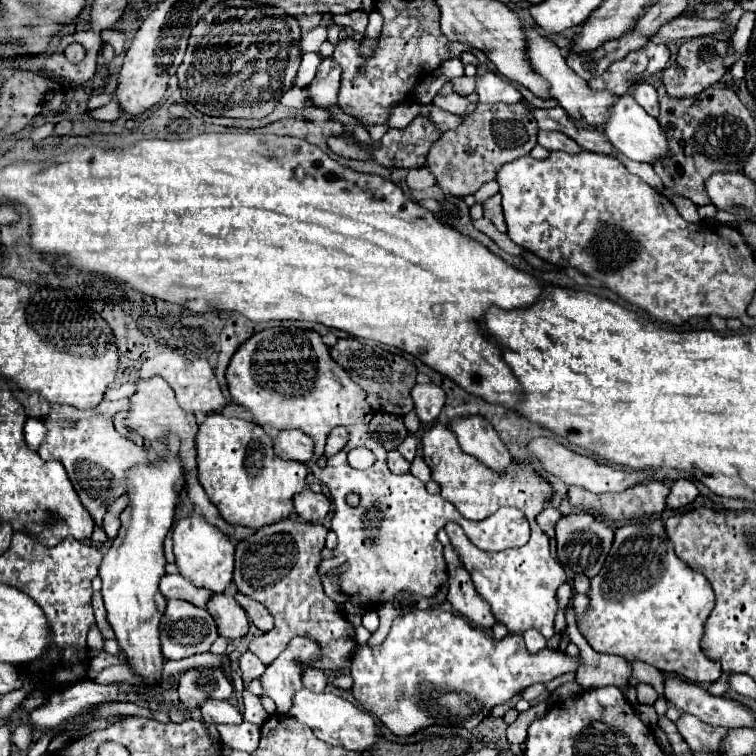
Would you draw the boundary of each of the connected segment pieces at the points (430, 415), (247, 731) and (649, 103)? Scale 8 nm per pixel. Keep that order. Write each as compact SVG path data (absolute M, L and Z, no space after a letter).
M430 382L430 384L416 384L412 388L412 400L414 400L414 410L420 421L430 424L438 418L445 405L446 396L442 388Z
M242 722L240 725L219 724L217 730L221 741L230 748L245 750L252 755L260 740L260 726L254 723Z
M636 82L632 86L632 96L650 116L658 116L658 98L654 86L650 86L648 82Z

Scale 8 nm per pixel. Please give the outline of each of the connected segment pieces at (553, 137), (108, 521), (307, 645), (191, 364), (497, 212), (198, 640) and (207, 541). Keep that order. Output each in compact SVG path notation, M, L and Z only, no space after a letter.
M540 130L538 132L538 144L544 146L546 150L564 150L564 152L580 152L580 146L564 136L562 132L546 132L546 130Z
M106 513L103 520L104 530L110 539L116 538L121 522L119 516Z
M294 636L286 650L266 666L266 672L260 676L264 692L278 706L278 714L286 714L292 706L292 694L302 690L302 674L312 668L320 656L320 644L306 636Z
M156 354L148 360L144 360L144 364L140 368L140 376L150 376L150 374L160 374L176 392L180 406L192 414L196 414L196 412L220 412L226 406L226 400L220 392L214 370L210 368L206 358L192 360L192 358L184 358L180 354Z
M494 194L492 198L488 198L482 206L484 206L484 216L488 220L492 220L492 224L500 232L506 232L506 224L504 224L504 216L502 216L502 204L500 204L500 194Z
M168 600L166 612L160 620L160 646L162 656L166 660L182 660L200 652L208 652L216 636L218 636L216 624L204 608L188 604L186 600Z
M200 510L188 512L184 518L180 518L174 526L174 554L176 554L176 566L180 568L180 574L194 582L196 586L208 588L210 592L224 592L224 588L232 582L232 570L234 570L234 544L226 534L222 534L216 526L212 526Z

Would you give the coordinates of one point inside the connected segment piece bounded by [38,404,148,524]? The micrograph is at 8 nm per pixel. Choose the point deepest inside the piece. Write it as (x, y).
(95, 456)

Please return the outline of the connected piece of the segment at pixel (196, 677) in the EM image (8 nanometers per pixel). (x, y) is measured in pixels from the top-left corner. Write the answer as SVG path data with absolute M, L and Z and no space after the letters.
M190 668L182 674L178 684L180 702L188 710L200 708L206 700L228 700L232 692L230 680L220 670L212 668Z

